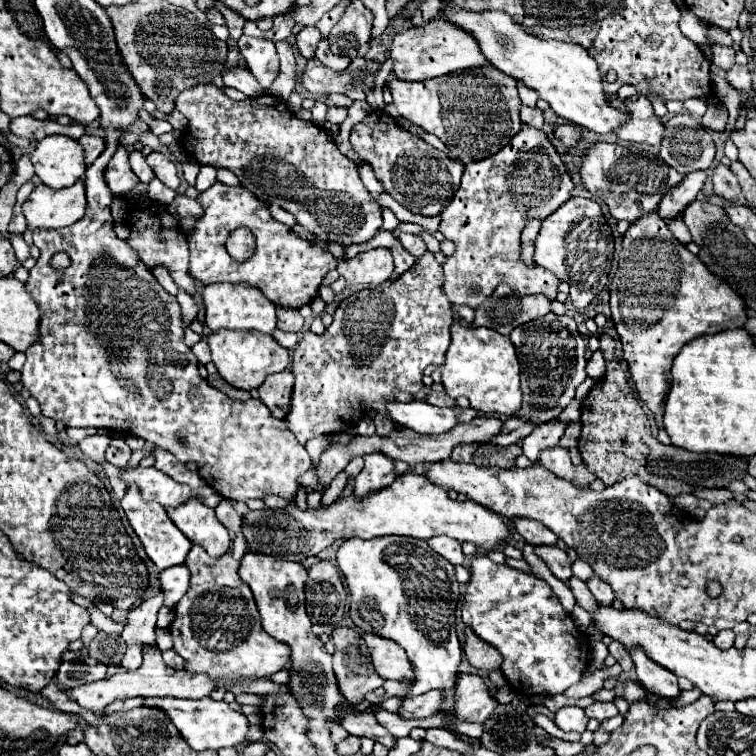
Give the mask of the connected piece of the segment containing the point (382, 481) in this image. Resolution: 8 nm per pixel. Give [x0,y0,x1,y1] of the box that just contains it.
[354,453,396,495]

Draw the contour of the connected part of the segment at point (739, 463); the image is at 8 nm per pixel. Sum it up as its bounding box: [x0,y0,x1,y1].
[578,361,748,497]

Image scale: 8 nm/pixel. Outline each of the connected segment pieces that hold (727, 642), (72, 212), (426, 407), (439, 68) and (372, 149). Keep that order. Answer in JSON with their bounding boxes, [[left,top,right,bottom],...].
[[714,631,734,649],[22,183,84,229],[386,401,458,435],[390,17,488,81],[350,111,464,215]]

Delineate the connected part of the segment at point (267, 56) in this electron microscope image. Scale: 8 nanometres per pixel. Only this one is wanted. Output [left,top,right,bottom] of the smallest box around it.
[238,35,278,89]

